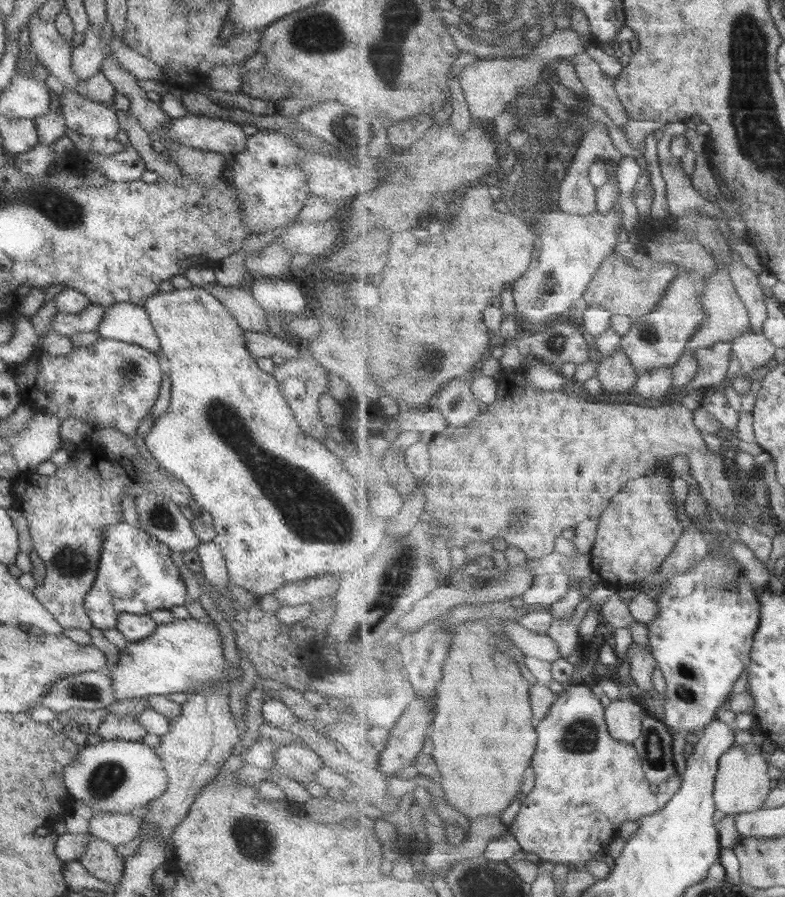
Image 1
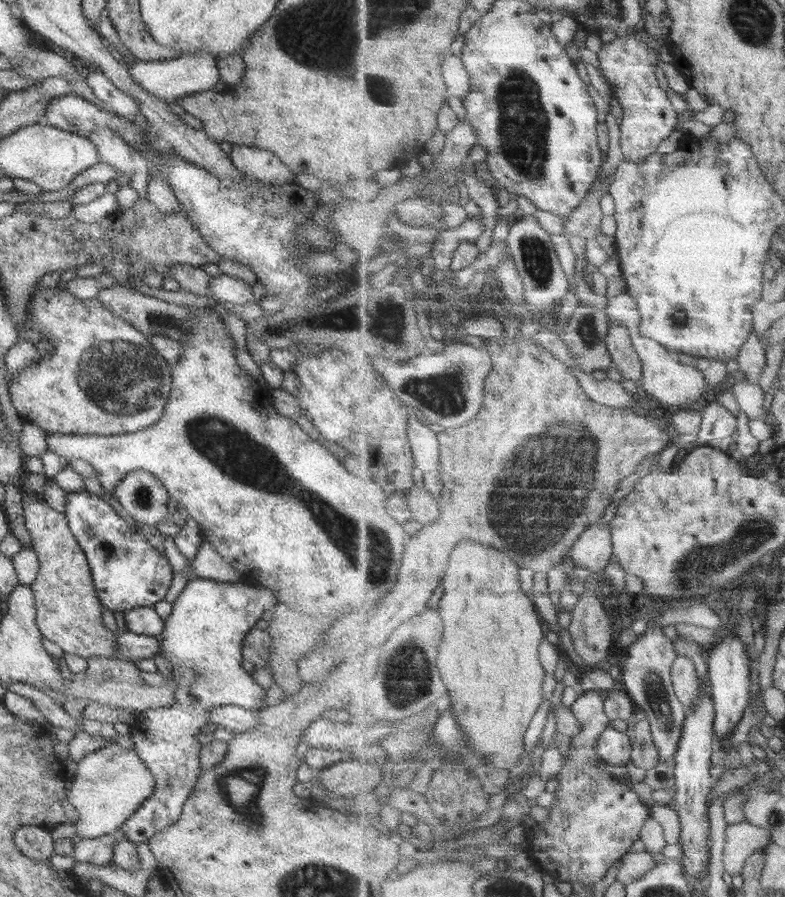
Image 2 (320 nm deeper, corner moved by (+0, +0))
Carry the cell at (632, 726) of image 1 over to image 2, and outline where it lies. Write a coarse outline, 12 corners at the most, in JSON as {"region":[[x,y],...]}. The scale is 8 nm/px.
{"region":[[609,726],[596,744],[600,760],[625,766],[633,745],[626,733]]}

